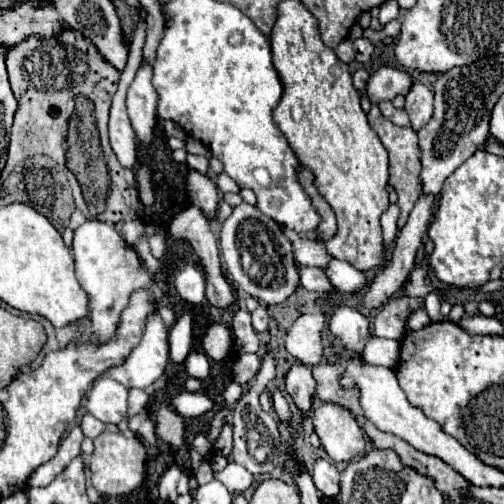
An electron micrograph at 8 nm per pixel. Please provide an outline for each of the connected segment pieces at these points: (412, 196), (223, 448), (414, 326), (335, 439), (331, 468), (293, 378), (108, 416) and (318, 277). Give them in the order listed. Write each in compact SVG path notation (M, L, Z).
M371 106L371 110L369 110L369 114L367 114L367 118L369 118L369 126L377 132L377 136L381 138L381 142L383 142L383 146L385 146L385 150L389 152L389 184L395 188L395 192L397 192L397 196L399 196L399 200L397 200L397 204L399 204L399 208L401 208L401 216L399 216L399 228L407 222L407 216L409 216L409 212L413 210L413 206L415 206L415 202L419 200L419 172L421 172L421 162L419 162L419 146L417 146L417 134L415 134L415 130L413 128L407 128L407 126L397 126L397 124L393 124L389 118L385 118L383 114L381 114L381 110L379 110L379 106Z
M223 426L217 442L215 442L215 454L221 454L221 456L227 456L231 452L231 446L233 446L233 432L231 432L231 426Z
M424 308L413 312L408 319L408 327L412 331L420 330L421 328L429 325L431 320Z
M323 402L313 412L313 428L321 446L335 462L349 462L365 450L365 436L345 406Z
M319 458L313 466L313 482L317 486L317 490L327 496L327 498L335 498L339 494L339 470L335 468L335 464L327 458Z
M303 364L291 366L291 370L285 376L285 384L287 384L287 392L293 398L295 406L303 414L309 412L309 408L313 406L313 400L315 400L315 378L313 378L311 370Z
M101 376L89 390L85 408L105 424L119 424L127 416L127 388L109 376Z
M297 264L297 268L299 268L299 274L301 274L301 286L305 290L311 290L311 292L317 292L317 294L325 294L325 292L333 290L333 286L329 284L329 280L327 280L327 276L325 276L325 272L321 268L301 268L299 264Z

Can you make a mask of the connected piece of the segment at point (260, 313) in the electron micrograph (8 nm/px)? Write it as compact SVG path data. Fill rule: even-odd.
M259 304L259 306L251 312L251 316L253 316L253 328L255 328L255 332L267 330L267 326L269 326L269 314L267 314L267 308L265 308L263 304Z

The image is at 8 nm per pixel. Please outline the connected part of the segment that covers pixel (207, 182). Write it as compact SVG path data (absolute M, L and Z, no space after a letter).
M189 170L187 174L187 194L191 198L193 204L197 204L207 218L213 218L217 212L217 186L215 182L197 172L197 170Z

